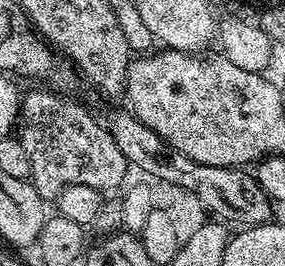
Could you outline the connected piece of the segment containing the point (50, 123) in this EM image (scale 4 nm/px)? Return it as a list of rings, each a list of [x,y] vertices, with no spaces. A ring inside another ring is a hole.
[[[55,90],[31,92],[21,100],[21,127],[17,135],[29,153],[31,185],[44,202],[54,201],[65,186],[93,186],[100,190],[115,188],[128,179],[125,154],[113,142],[106,123],[101,122],[83,104]]]

